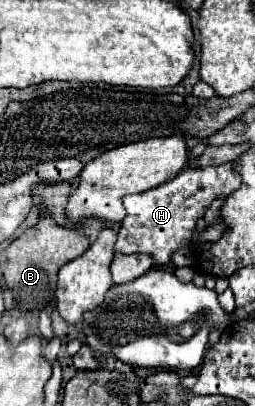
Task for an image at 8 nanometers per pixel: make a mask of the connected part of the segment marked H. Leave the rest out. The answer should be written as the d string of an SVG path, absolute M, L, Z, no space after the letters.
M234 162L222 166L208 166L198 170L184 170L174 180L166 182L166 186L158 186L154 190L146 190L134 196L122 198L126 208L126 218L118 230L116 252L122 254L152 254L154 262L164 266L170 262L170 254L180 246L192 242L192 234L196 230L196 220L204 216L206 208L212 200L228 196L234 186L238 186L238 174L234 172Z

